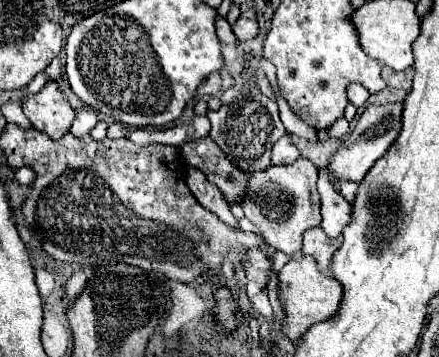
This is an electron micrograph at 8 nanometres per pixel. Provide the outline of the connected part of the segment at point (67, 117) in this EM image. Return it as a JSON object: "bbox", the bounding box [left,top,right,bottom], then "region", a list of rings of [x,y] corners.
{"bbox":[21,82,75,140],"region":[[[47,82],[41,92],[27,94],[21,106],[31,124],[53,140],[59,140],[71,128],[75,118],[75,112],[65,100],[57,82]]]}

